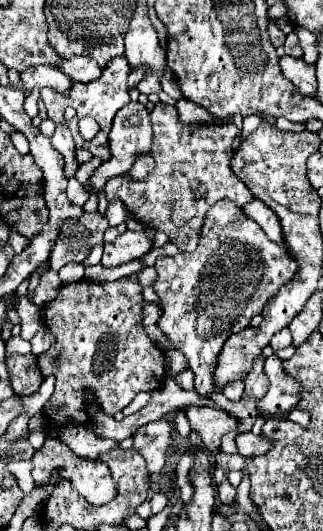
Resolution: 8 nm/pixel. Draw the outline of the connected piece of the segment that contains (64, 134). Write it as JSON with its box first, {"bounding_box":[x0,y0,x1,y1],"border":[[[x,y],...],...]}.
{"bounding_box":[52,123,78,177],"border":[[[58,123],[58,127],[56,127],[56,131],[54,131],[54,135],[52,135],[52,145],[60,151],[60,155],[64,157],[64,161],[66,161],[66,165],[64,165],[64,173],[68,175],[68,177],[72,177],[74,173],[76,173],[76,169],[78,169],[78,161],[74,159],[74,139],[72,139],[72,135],[70,135],[70,129],[68,129],[68,125],[66,123]]]}

